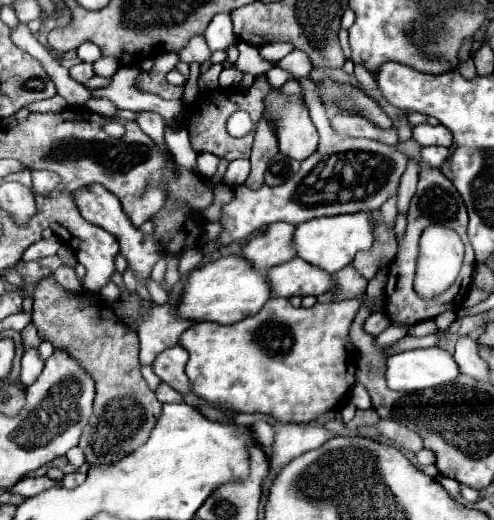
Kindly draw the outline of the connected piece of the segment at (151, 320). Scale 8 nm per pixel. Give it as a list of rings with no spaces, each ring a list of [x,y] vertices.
[[[128,293],[120,299],[120,303],[136,323],[140,339],[140,365],[150,365],[158,351],[176,345],[180,333],[192,325],[190,321],[180,321],[174,315],[174,307],[168,303],[156,305],[150,301],[150,309],[144,309],[144,299],[136,293]]]

